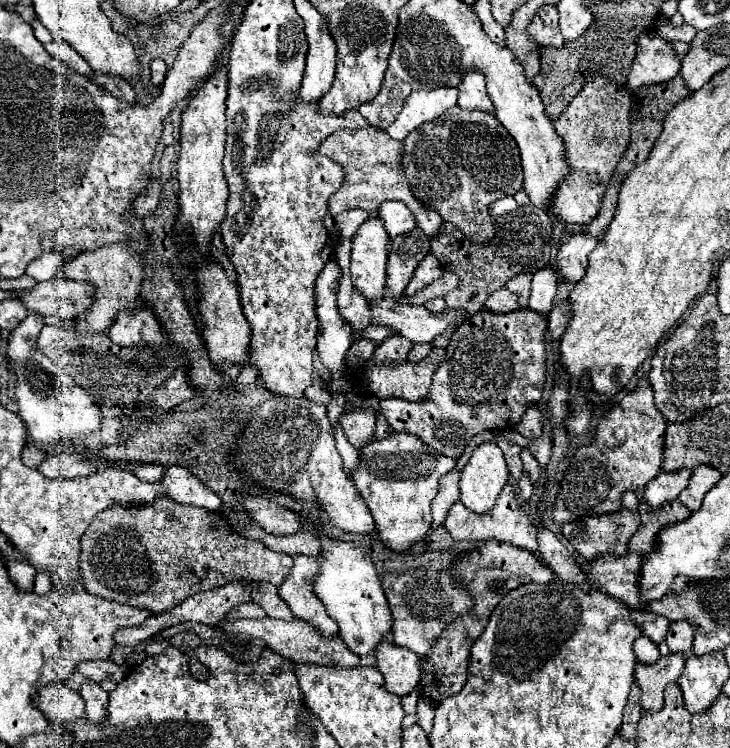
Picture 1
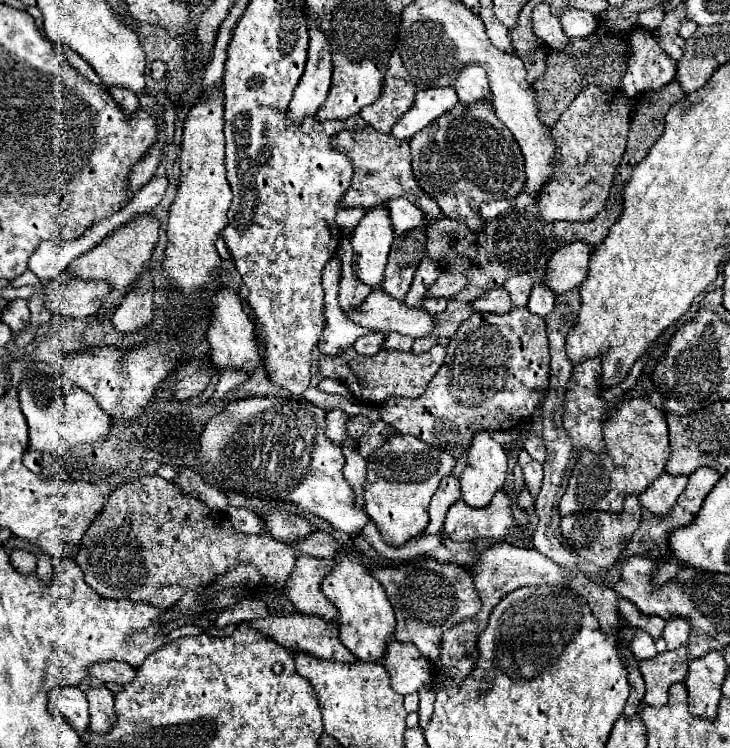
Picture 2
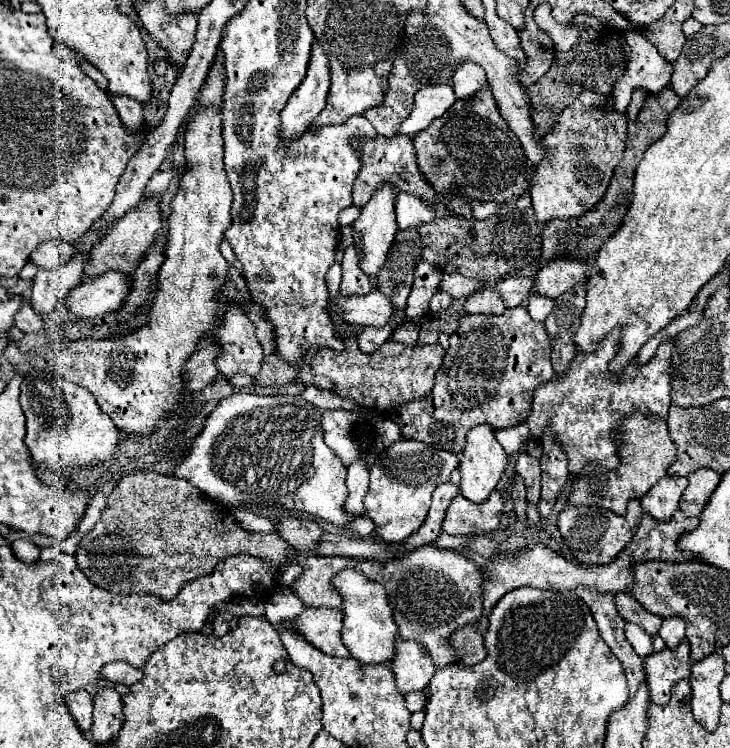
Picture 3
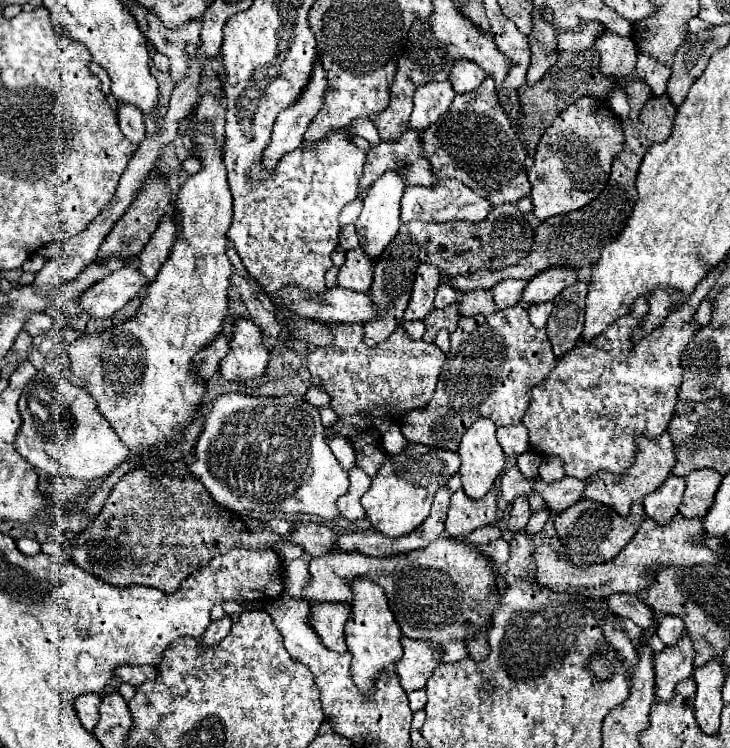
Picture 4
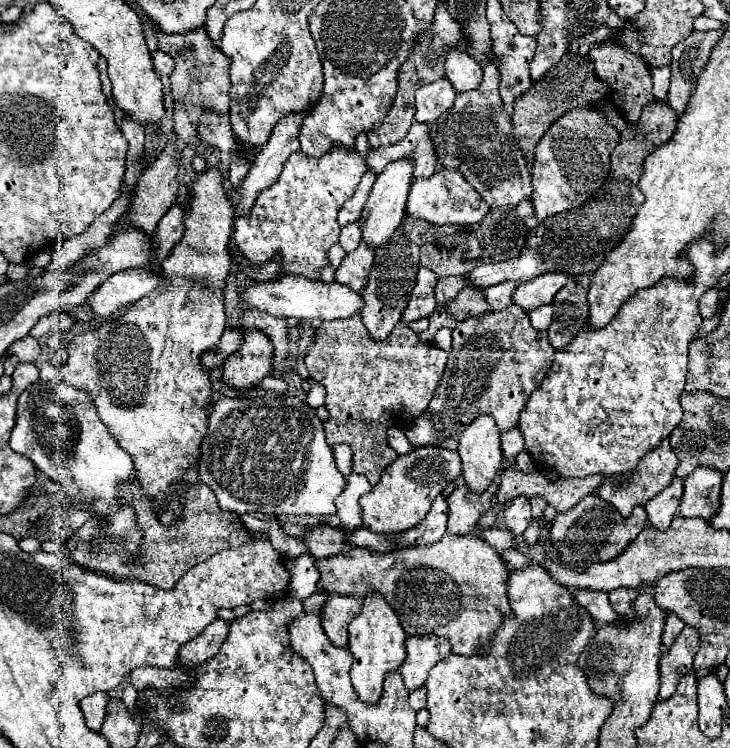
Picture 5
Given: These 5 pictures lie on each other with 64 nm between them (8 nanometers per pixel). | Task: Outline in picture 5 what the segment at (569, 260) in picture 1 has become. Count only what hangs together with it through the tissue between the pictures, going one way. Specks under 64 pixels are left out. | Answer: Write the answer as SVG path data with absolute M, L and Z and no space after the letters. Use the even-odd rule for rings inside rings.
M550 272L548 276L538 276L536 280L524 282L514 292L514 304L518 304L522 310L534 310L542 304L550 304L556 296L556 292L566 286L570 276L564 276L560 272Z

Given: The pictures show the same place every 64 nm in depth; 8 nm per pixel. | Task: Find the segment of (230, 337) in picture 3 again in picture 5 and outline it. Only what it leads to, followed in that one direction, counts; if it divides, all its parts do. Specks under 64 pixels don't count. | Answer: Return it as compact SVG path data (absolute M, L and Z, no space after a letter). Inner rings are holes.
M242 328L244 340L240 348L222 364L222 380L234 388L256 386L272 372L272 342L252 328Z

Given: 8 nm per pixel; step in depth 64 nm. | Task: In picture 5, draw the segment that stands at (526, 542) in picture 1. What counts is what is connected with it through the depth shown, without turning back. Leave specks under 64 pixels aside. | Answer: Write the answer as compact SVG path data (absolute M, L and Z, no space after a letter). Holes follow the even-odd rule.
M464 484L458 486L448 496L448 532L456 536L472 534L480 516L492 508L492 498L496 492L496 484L490 484L482 494L472 494Z

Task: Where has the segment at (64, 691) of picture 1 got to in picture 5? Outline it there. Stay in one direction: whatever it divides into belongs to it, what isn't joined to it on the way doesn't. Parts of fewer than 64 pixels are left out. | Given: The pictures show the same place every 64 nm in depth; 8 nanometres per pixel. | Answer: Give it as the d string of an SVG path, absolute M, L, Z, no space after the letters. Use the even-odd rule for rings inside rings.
M96 692L96 694L80 700L80 710L84 712L84 720L90 730L94 730L94 732L100 730L100 724L104 722L104 716L106 716L108 700L110 700L110 696L106 692Z

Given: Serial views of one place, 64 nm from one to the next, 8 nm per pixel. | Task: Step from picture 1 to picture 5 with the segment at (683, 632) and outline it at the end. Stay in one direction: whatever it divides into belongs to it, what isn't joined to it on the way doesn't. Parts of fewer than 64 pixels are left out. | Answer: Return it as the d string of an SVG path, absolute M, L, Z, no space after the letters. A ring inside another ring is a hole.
M668 614L666 620L664 620L664 636L662 636L662 644L664 644L664 646L672 646L674 640L676 640L676 636L682 632L684 626L686 626L686 624L684 624L678 616Z

